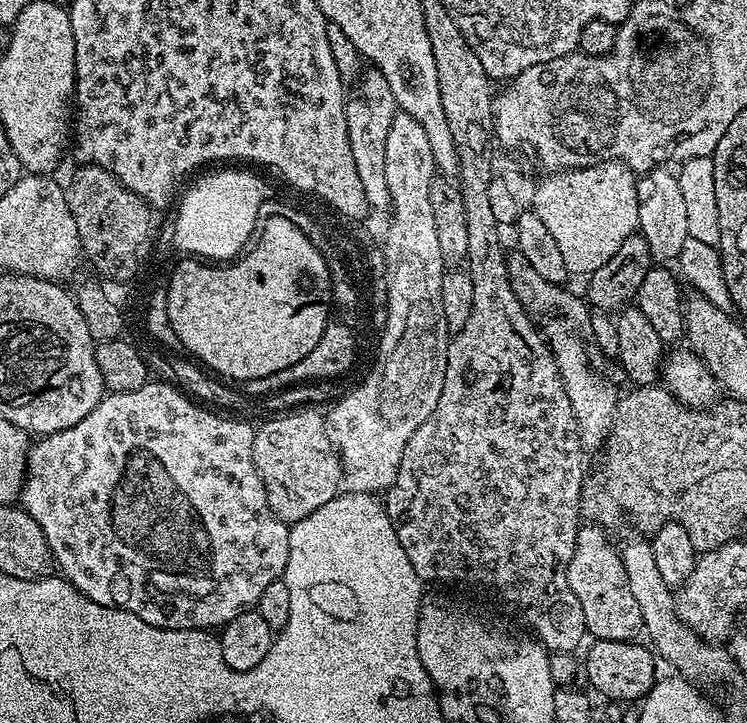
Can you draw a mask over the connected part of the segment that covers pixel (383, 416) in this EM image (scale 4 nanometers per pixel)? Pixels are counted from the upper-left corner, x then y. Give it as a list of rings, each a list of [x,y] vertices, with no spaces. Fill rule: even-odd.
[[[397,111],[386,139],[386,185],[391,198],[390,215],[392,214],[392,221],[386,225],[388,269],[391,272],[391,313],[390,318],[386,320],[386,326],[379,333],[381,336],[378,338],[378,344],[383,351],[380,352],[380,360],[376,366],[376,371],[372,372],[371,379],[368,380],[364,388],[360,388],[358,392],[345,391],[345,396],[333,406],[332,413],[327,413],[326,416],[332,443],[338,446],[340,453],[343,483],[354,492],[387,493],[388,488],[398,474],[398,462],[402,462],[402,450],[406,450],[406,442],[412,437],[414,430],[418,430],[418,426],[422,426],[422,422],[426,422],[426,418],[430,418],[430,414],[434,414],[434,406],[438,406],[438,397],[442,394],[442,378],[446,378],[446,354],[448,353],[450,333],[446,326],[446,314],[442,314],[442,278],[446,267],[443,264],[436,231],[434,231],[434,213],[430,210],[430,182],[436,179],[437,175],[434,153],[430,151],[430,142],[426,138],[426,130],[422,130],[420,123],[410,114]]]

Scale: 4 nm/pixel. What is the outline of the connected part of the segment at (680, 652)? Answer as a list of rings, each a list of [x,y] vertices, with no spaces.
[[[647,539],[632,540],[625,548],[619,549],[622,566],[626,566],[626,579],[630,582],[630,591],[638,602],[640,623],[643,631],[648,631],[647,639],[661,661],[669,664],[669,669],[693,681],[716,680],[730,668],[730,652],[719,643],[703,640],[694,629],[686,626],[676,612],[676,598],[673,589],[662,582],[662,574],[654,562],[654,550]]]

